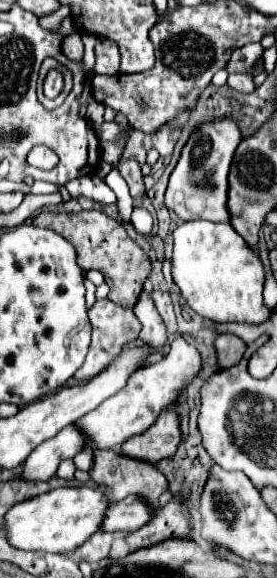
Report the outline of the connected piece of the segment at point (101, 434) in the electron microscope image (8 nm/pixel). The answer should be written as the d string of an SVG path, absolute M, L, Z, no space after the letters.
M176 336L166 358L136 370L136 374L132 374L132 378L120 392L104 400L98 408L94 408L90 414L86 414L76 422L76 426L82 428L90 440L88 448L90 450L120 448L128 438L148 430L158 420L162 410L176 406L180 394L186 392L186 388L194 382L200 370L202 370L200 352L192 344L188 344L182 336Z

